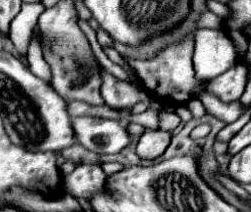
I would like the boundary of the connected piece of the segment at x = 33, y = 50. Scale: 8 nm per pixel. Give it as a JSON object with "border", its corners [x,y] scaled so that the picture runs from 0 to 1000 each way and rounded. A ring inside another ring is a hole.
{"border":[[[151,123],[135,132],[135,160],[127,160],[127,189],[120,189],[120,217],[112,217],[112,255],[104,255],[104,274],[112,274],[112,321],[127,330],[127,349],[135,358],[151,358],[151,368],[167,368],[167,377],[199,377],[199,311],[183,302],[183,283],[175,283],[175,264],[167,264],[167,236],[159,236],[159,208],[151,208]]]}

